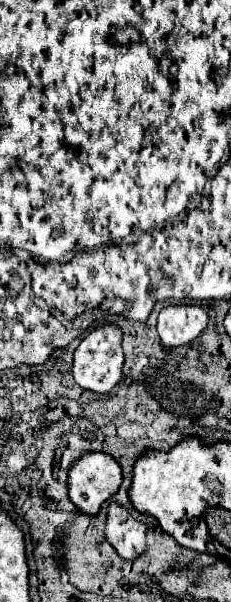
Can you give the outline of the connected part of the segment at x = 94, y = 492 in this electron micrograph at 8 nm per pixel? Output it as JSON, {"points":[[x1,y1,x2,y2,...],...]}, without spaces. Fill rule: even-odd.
{"points":[[83,453,67,471,69,499,85,515,97,515,119,485,121,467,105,453]]}

